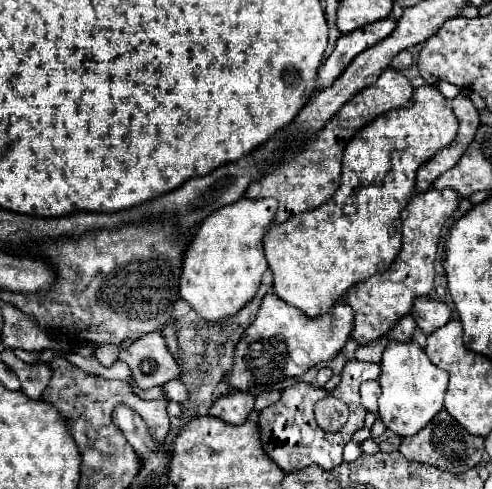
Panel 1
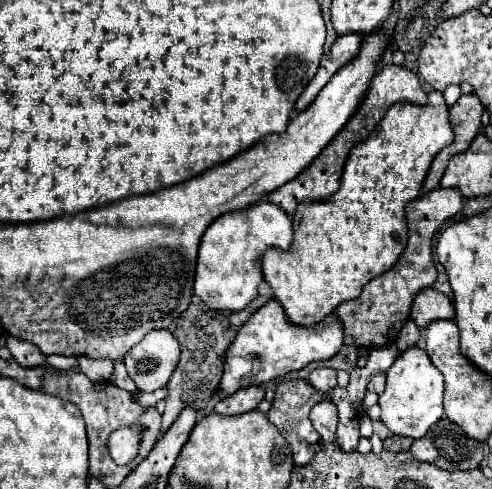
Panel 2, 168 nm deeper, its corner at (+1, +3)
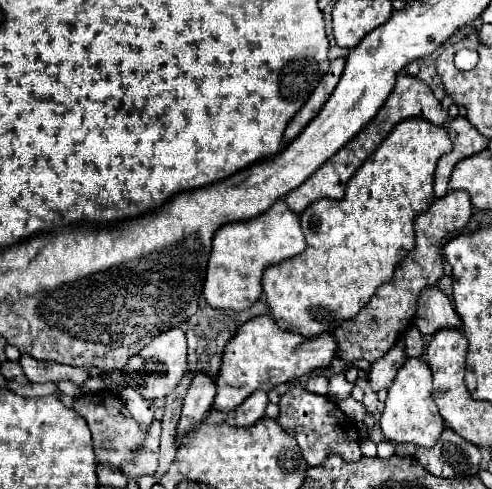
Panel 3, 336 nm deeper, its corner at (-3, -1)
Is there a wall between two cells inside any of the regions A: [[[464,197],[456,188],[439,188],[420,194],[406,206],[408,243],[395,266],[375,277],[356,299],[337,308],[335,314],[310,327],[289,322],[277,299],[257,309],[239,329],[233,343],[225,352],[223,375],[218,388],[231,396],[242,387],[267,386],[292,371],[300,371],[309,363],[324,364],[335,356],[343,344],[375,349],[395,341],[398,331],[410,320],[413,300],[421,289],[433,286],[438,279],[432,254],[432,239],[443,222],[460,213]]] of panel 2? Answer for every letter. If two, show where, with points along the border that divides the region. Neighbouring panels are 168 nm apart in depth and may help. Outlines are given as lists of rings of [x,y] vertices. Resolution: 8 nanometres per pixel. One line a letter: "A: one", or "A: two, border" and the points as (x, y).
A: two, border (334, 314), (342, 327), (344, 343)

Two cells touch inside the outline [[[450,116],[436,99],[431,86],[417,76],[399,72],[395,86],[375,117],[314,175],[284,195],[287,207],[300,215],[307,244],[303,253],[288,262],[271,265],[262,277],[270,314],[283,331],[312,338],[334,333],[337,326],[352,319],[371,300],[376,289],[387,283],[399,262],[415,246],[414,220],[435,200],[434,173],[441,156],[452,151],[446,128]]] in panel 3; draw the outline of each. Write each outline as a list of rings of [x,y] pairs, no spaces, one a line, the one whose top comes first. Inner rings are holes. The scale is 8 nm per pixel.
[[[399,72],[393,90],[387,96],[385,103],[383,103],[379,111],[377,111],[375,117],[373,117],[367,125],[364,125],[363,130],[339,149],[324,165],[321,165],[314,175],[311,175],[309,179],[304,181],[294,191],[289,191],[287,195],[284,195],[283,199],[287,207],[289,207],[293,213],[301,216],[305,208],[314,201],[323,198],[342,199],[349,178],[354,175],[366,159],[377,150],[377,147],[387,138],[387,135],[393,130],[393,127],[403,121],[403,119],[409,117],[427,119],[427,121],[435,123],[435,125],[444,125],[450,118],[448,110],[442,108],[440,101],[436,99],[433,91],[431,91],[430,85],[427,85],[425,81],[417,76]]]
[[[417,117],[403,119],[349,178],[342,199],[323,198],[305,208],[300,224],[307,248],[288,262],[267,267],[262,277],[263,295],[278,327],[301,335],[301,338],[312,338],[334,333],[342,321],[352,319],[359,313],[376,289],[393,278],[399,262],[415,246],[415,217],[433,204],[436,165],[439,158],[450,151],[452,142],[446,124],[435,125]]]

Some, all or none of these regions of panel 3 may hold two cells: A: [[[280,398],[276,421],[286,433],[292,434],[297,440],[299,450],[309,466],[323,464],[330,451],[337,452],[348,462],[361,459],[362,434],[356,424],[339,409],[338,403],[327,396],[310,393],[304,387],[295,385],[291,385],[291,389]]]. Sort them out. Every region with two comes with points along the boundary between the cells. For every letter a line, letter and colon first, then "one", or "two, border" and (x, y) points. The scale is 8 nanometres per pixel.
A: one

